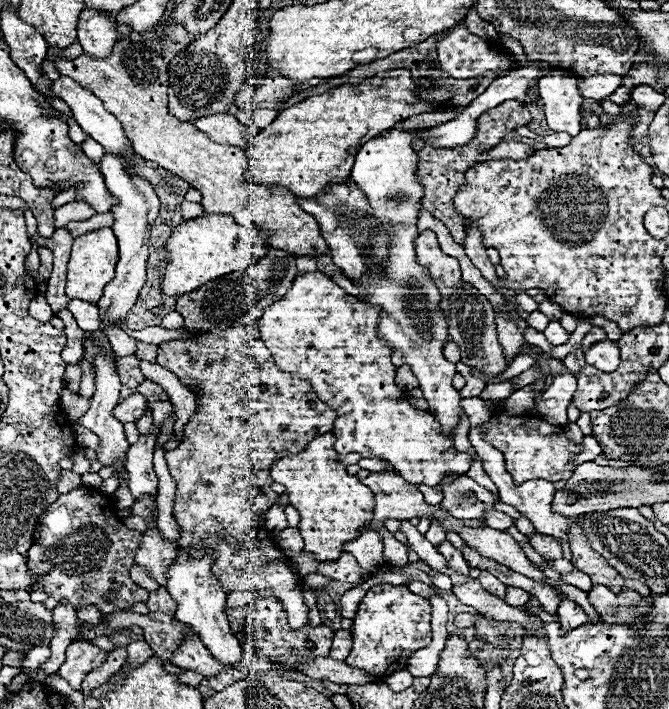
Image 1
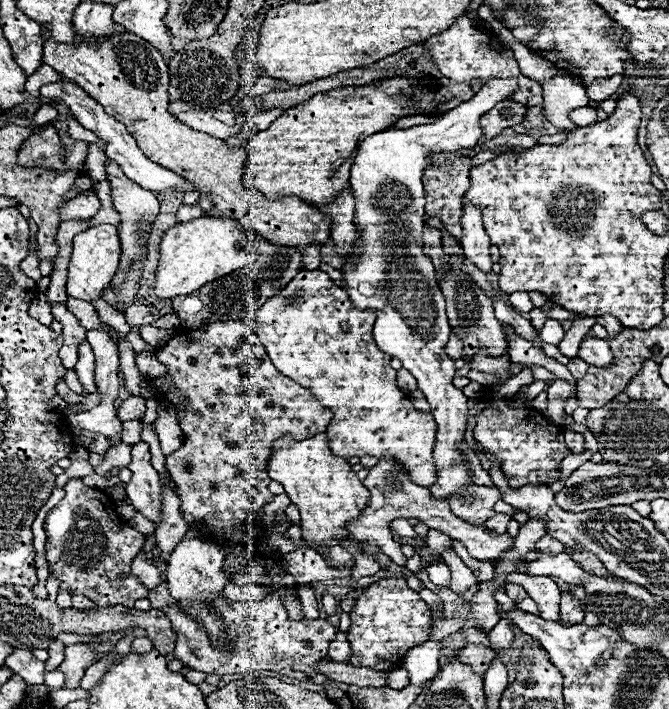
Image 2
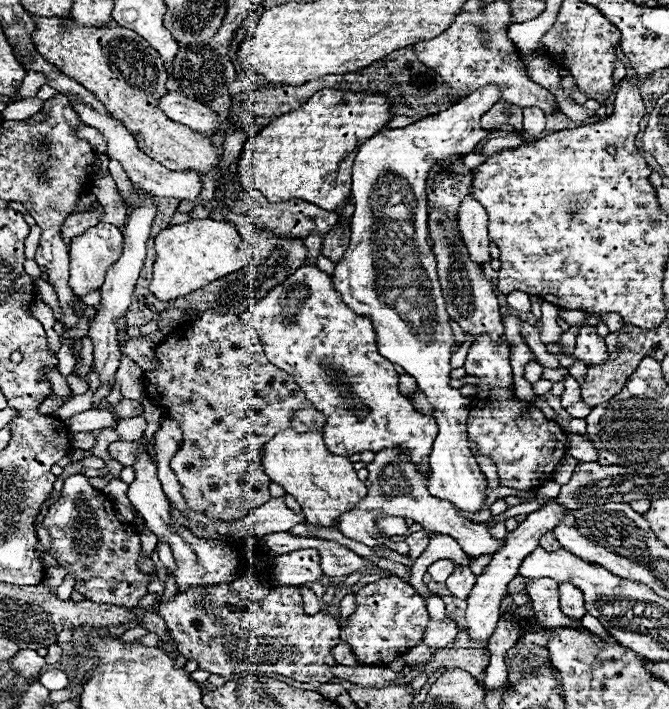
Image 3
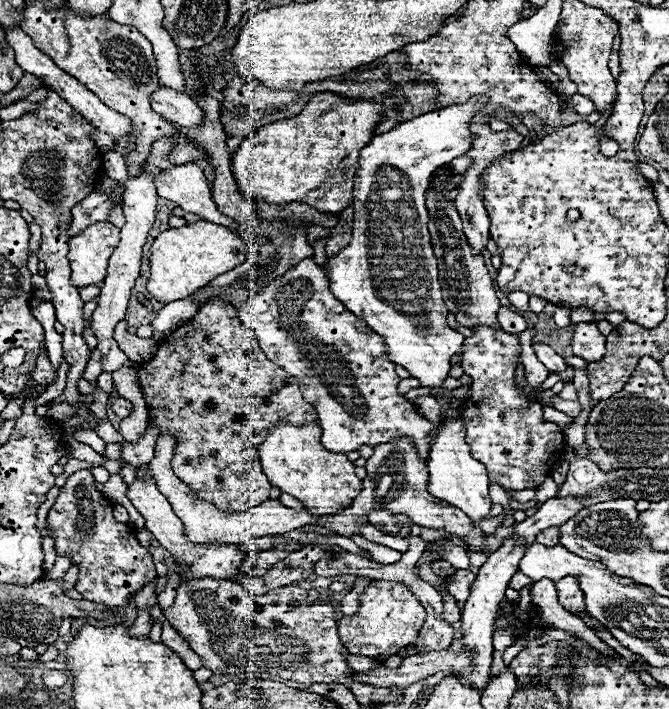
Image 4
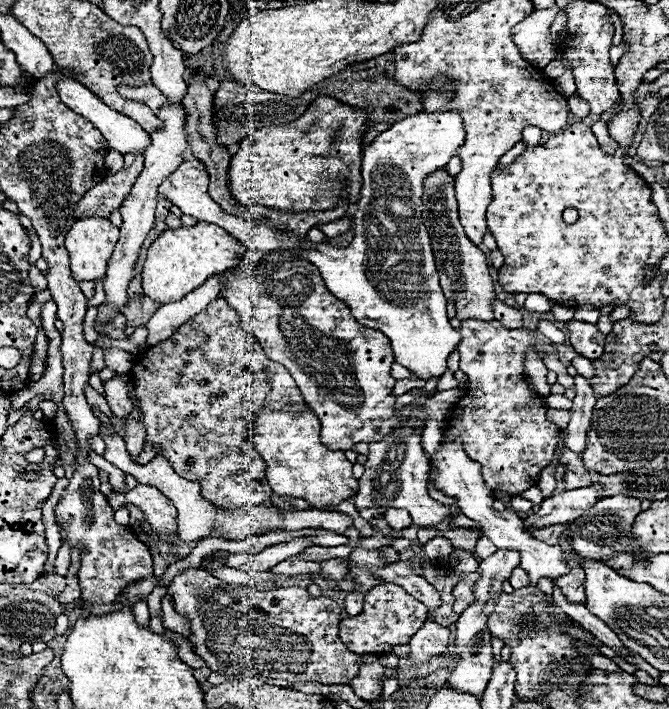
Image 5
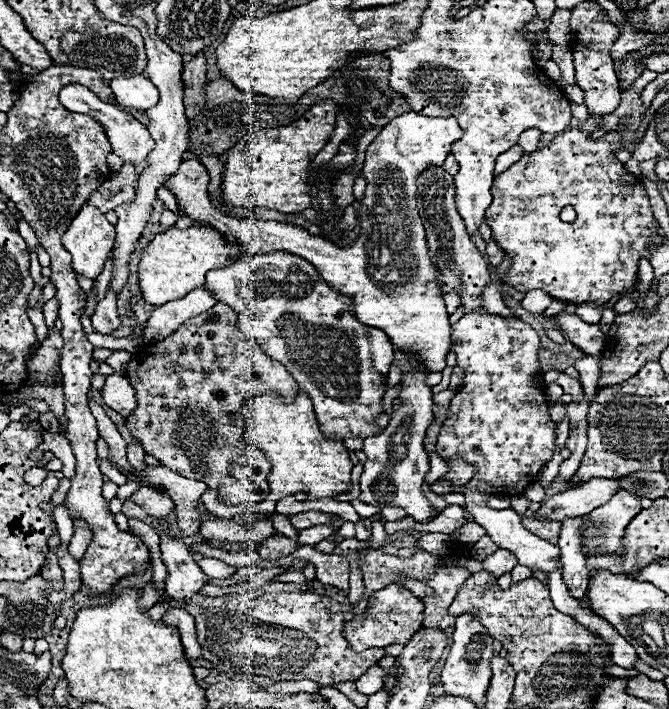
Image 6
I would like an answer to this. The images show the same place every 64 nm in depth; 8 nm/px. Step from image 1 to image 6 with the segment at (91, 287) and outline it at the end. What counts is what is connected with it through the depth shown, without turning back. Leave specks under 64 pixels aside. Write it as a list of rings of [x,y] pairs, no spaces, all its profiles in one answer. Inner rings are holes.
[[[82,206],[62,238],[64,248],[72,254],[74,272],[94,280],[104,270],[114,238],[116,228],[106,220],[106,216],[92,206]]]

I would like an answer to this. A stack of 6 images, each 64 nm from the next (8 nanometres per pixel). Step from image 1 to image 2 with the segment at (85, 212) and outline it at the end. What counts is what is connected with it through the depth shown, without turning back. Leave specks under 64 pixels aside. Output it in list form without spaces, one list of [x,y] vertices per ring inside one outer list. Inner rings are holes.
[[[86,190],[60,208],[60,222],[64,222],[64,220],[90,220],[98,210],[100,210],[100,200],[90,190]]]

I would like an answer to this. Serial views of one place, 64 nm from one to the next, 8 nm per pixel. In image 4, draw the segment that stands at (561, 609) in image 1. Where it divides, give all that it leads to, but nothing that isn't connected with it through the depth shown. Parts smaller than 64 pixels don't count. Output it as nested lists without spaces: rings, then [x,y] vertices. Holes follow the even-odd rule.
[[[574,576],[562,578],[562,580],[556,582],[556,588],[558,588],[560,604],[562,604],[568,612],[572,612],[572,614],[586,612],[584,594],[582,594],[582,590],[578,588],[578,578],[574,578]]]

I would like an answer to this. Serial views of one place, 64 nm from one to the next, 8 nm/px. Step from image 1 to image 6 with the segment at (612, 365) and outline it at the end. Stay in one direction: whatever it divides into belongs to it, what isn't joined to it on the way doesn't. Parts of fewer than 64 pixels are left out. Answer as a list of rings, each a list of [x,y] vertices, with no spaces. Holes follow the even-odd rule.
[[[558,314],[554,322],[568,334],[568,340],[588,356],[596,356],[604,350],[606,336],[596,324],[586,324],[576,314]]]

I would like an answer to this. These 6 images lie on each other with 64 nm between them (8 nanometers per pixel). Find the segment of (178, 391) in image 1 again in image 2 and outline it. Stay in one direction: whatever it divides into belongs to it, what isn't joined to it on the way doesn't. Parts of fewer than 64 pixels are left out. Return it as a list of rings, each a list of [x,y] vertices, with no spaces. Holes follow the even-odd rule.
[[[136,354],[136,366],[138,366],[140,374],[142,374],[144,378],[148,378],[148,380],[166,376],[166,368],[164,368],[160,362],[156,362],[156,356],[154,356],[154,354],[152,354],[152,356]]]

